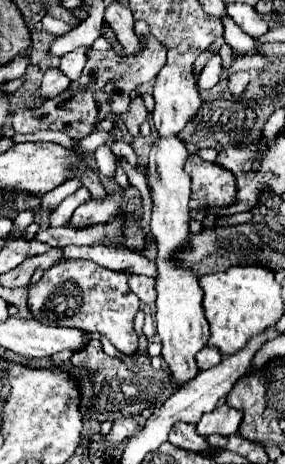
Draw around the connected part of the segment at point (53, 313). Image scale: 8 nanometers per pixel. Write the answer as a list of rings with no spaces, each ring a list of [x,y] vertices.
[[[64,260],[54,264],[44,276],[28,286],[28,310],[32,320],[46,322],[46,326],[70,326],[106,336],[122,354],[134,354],[138,336],[132,330],[134,316],[140,312],[140,300],[128,288],[128,276],[102,268],[90,260]]]

